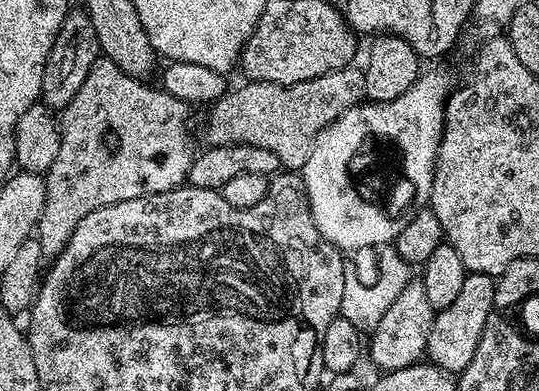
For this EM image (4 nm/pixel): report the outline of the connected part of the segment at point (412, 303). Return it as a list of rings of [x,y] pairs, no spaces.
[[[411,279],[397,295],[381,321],[374,329],[370,330],[371,337],[371,361],[379,368],[379,371],[390,371],[420,364],[424,360],[429,343],[429,331],[433,327],[433,319],[436,309],[429,303],[425,296],[425,287],[422,280]]]

